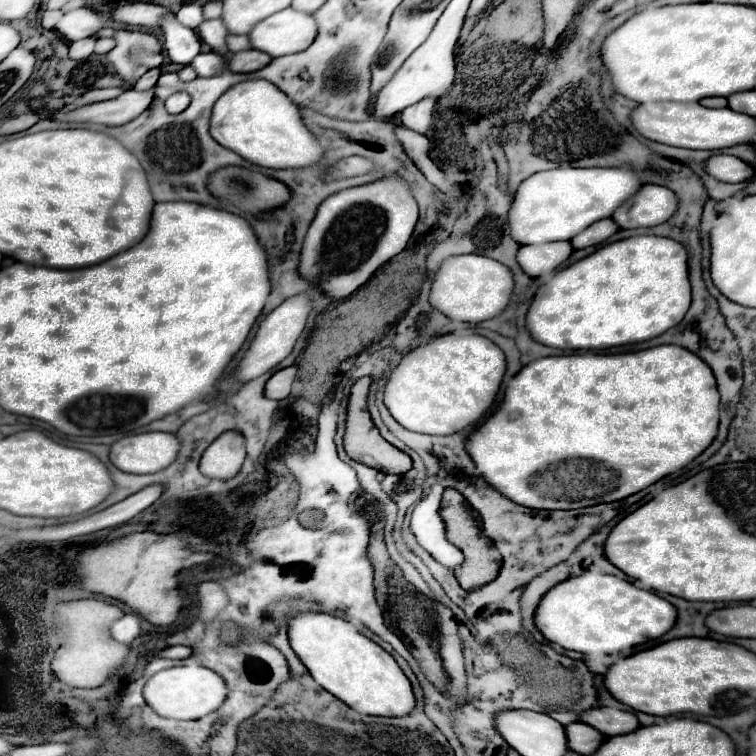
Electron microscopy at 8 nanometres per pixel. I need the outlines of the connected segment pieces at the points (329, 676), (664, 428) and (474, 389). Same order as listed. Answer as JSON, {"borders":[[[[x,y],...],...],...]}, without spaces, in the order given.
{"borders":[[[[319,612],[297,614],[289,620],[289,642],[315,682],[359,714],[401,718],[417,704],[411,682],[393,656],[341,618]]],[[[655,346],[627,354],[549,356],[533,360],[513,378],[501,408],[467,440],[467,452],[477,464],[477,474],[509,500],[537,510],[575,510],[623,500],[683,470],[715,440],[719,402],[713,370],[683,346]]],[[[451,332],[403,356],[385,386],[385,406],[401,426],[413,432],[449,436],[473,430],[495,404],[505,370],[505,354],[489,338]]]]}

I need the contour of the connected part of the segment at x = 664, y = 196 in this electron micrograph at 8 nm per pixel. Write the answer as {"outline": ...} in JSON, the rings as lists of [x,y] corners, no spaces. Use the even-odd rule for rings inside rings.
{"outline":[[[645,184],[627,204],[623,204],[613,220],[621,228],[653,228],[667,222],[679,208],[679,198],[665,186]]]}

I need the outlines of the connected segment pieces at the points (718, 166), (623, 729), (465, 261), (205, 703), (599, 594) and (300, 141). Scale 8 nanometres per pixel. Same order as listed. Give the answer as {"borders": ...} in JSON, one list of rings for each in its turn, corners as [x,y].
{"borders":[[[[715,154],[705,162],[705,172],[721,182],[747,182],[755,176],[755,168],[747,162],[727,156],[727,154]]],[[[591,708],[581,714],[583,722],[597,728],[605,736],[621,736],[635,732],[641,724],[633,712],[615,710],[615,708]]],[[[465,254],[447,258],[441,264],[431,286],[429,302],[451,320],[479,324],[483,320],[499,316],[509,306],[513,288],[515,288],[513,274],[505,264],[481,254]]],[[[177,666],[157,672],[149,678],[149,682],[143,688],[143,696],[147,704],[163,718],[173,720],[199,720],[211,712],[215,712],[227,696],[225,680],[217,676],[217,672],[203,668],[203,666]]],[[[585,574],[577,578],[569,578],[561,584],[557,584],[547,596],[541,600],[537,608],[537,628],[543,632],[543,636],[565,650],[575,650],[583,654],[625,654],[633,650],[635,646],[659,640],[663,634],[667,634],[675,622],[677,622],[677,608],[667,602],[665,598],[641,590],[635,584],[621,580],[617,576],[609,574]]],[[[247,80],[235,84],[215,102],[211,116],[211,136],[225,144],[225,148],[233,148],[247,162],[261,168],[277,168],[277,170],[293,170],[293,168],[309,168],[319,164],[325,156],[325,146],[301,120],[299,106],[277,86],[265,80]]]]}

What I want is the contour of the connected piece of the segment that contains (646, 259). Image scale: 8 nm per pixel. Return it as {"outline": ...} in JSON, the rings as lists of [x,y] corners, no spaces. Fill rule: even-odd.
{"outline":[[[633,236],[601,246],[591,256],[567,266],[545,282],[527,312],[527,330],[533,340],[561,350],[605,350],[657,338],[677,326],[691,306],[687,250],[671,238]]]}

